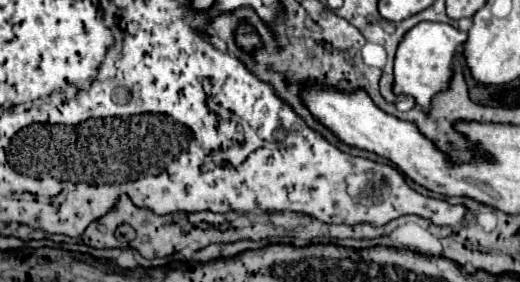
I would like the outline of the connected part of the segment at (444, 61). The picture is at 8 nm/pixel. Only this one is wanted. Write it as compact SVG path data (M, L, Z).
M418 23L412 27L402 39L396 61L394 61L394 93L408 95L416 101L416 105L428 115L432 109L434 95L450 89L452 85L452 61L456 49L466 43L466 33L446 25L446 23Z

